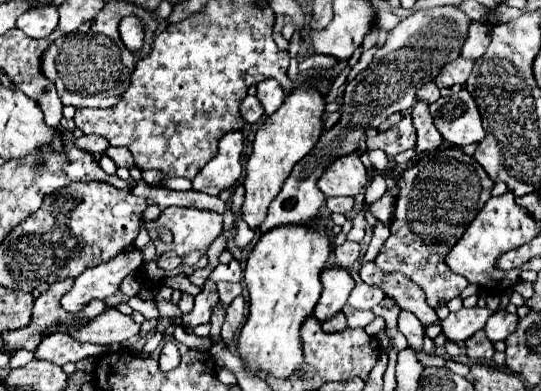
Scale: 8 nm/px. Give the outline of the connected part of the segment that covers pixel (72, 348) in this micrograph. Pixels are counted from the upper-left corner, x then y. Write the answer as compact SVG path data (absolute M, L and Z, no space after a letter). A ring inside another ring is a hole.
M51 333L47 335L37 351L35 357L43 361L51 361L55 365L65 365L67 361L79 361L85 357L99 357L107 349L103 345L93 345L93 343L79 343L67 333Z

